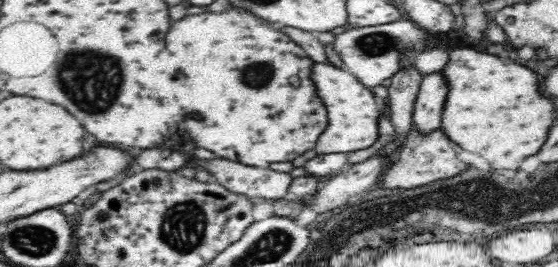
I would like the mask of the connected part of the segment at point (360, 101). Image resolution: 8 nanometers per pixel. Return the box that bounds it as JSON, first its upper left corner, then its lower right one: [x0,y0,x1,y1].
[310,62,382,155]

